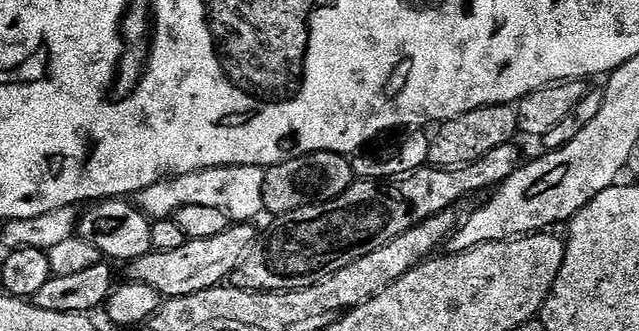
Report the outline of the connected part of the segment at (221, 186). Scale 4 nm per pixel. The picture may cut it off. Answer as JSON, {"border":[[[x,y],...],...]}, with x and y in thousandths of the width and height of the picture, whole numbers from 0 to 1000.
{"border":[[[344,498],[343,505],[330,505],[329,511],[313,511],[311,517],[305,517],[304,523],[288,523],[286,529],[280,529],[279,535],[269,541],[260,541],[250,547],[249,553],[243,553],[236,565],[230,565],[221,586],[218,586],[218,619],[222,634],[235,659],[239,662],[264,662],[275,647],[277,634],[285,631],[286,625],[336,625],[336,637],[349,637],[349,650],[355,650],[358,656],[360,671],[365,674],[396,674],[404,662],[402,653],[410,653],[415,616],[412,613],[412,541],[415,538],[415,511],[405,498]]]}

